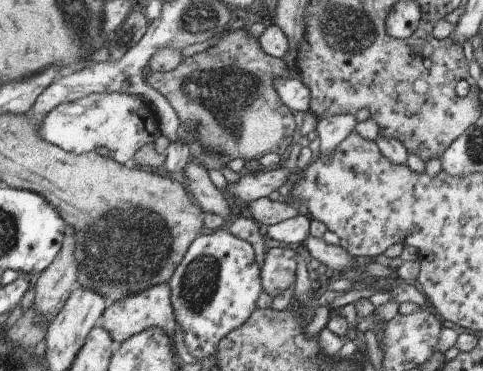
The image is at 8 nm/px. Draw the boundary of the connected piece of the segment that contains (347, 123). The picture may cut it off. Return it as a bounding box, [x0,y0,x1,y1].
[313,115,355,159]

